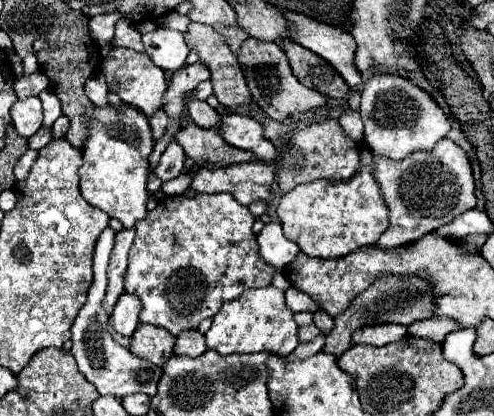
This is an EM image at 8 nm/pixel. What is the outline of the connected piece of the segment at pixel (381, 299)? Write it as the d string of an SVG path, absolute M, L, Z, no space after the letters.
M384 276L384 280L376 280L372 288L366 288L360 298L352 302L352 308L348 308L348 312L342 312L334 320L336 326L328 332L324 352L342 356L352 346L352 332L364 326L390 322L410 326L416 320L430 318L432 308L436 308L436 296L432 296L432 284L428 284L428 280L420 280L420 276Z

